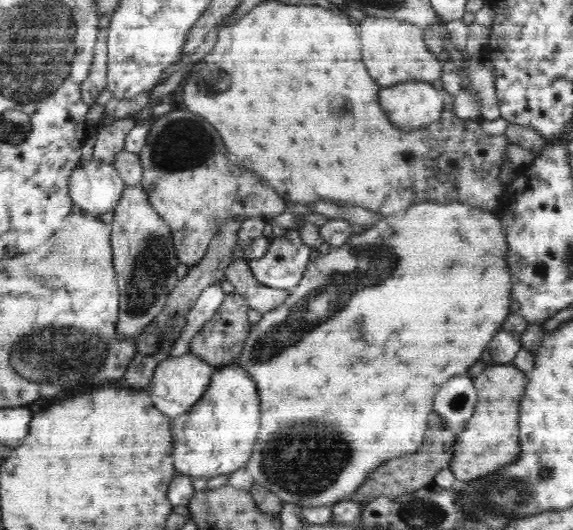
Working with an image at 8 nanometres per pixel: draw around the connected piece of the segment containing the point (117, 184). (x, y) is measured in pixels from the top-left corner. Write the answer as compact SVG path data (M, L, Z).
M95 157L86 165L79 162L68 179L68 192L73 204L81 208L83 213L92 215L114 212L126 186L113 164L98 161Z

